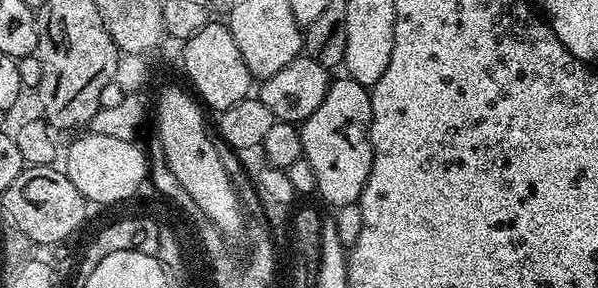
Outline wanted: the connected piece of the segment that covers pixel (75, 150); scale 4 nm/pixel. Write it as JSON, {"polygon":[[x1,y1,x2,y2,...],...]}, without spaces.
{"polygon":[[84,132,84,137,79,137,71,146,66,146,65,172,67,178,81,191,88,202,99,205,115,205,118,201,127,201,139,188,143,181,149,177,149,157,146,152,138,149,135,141,125,139,112,139,110,135,97,135]]}

